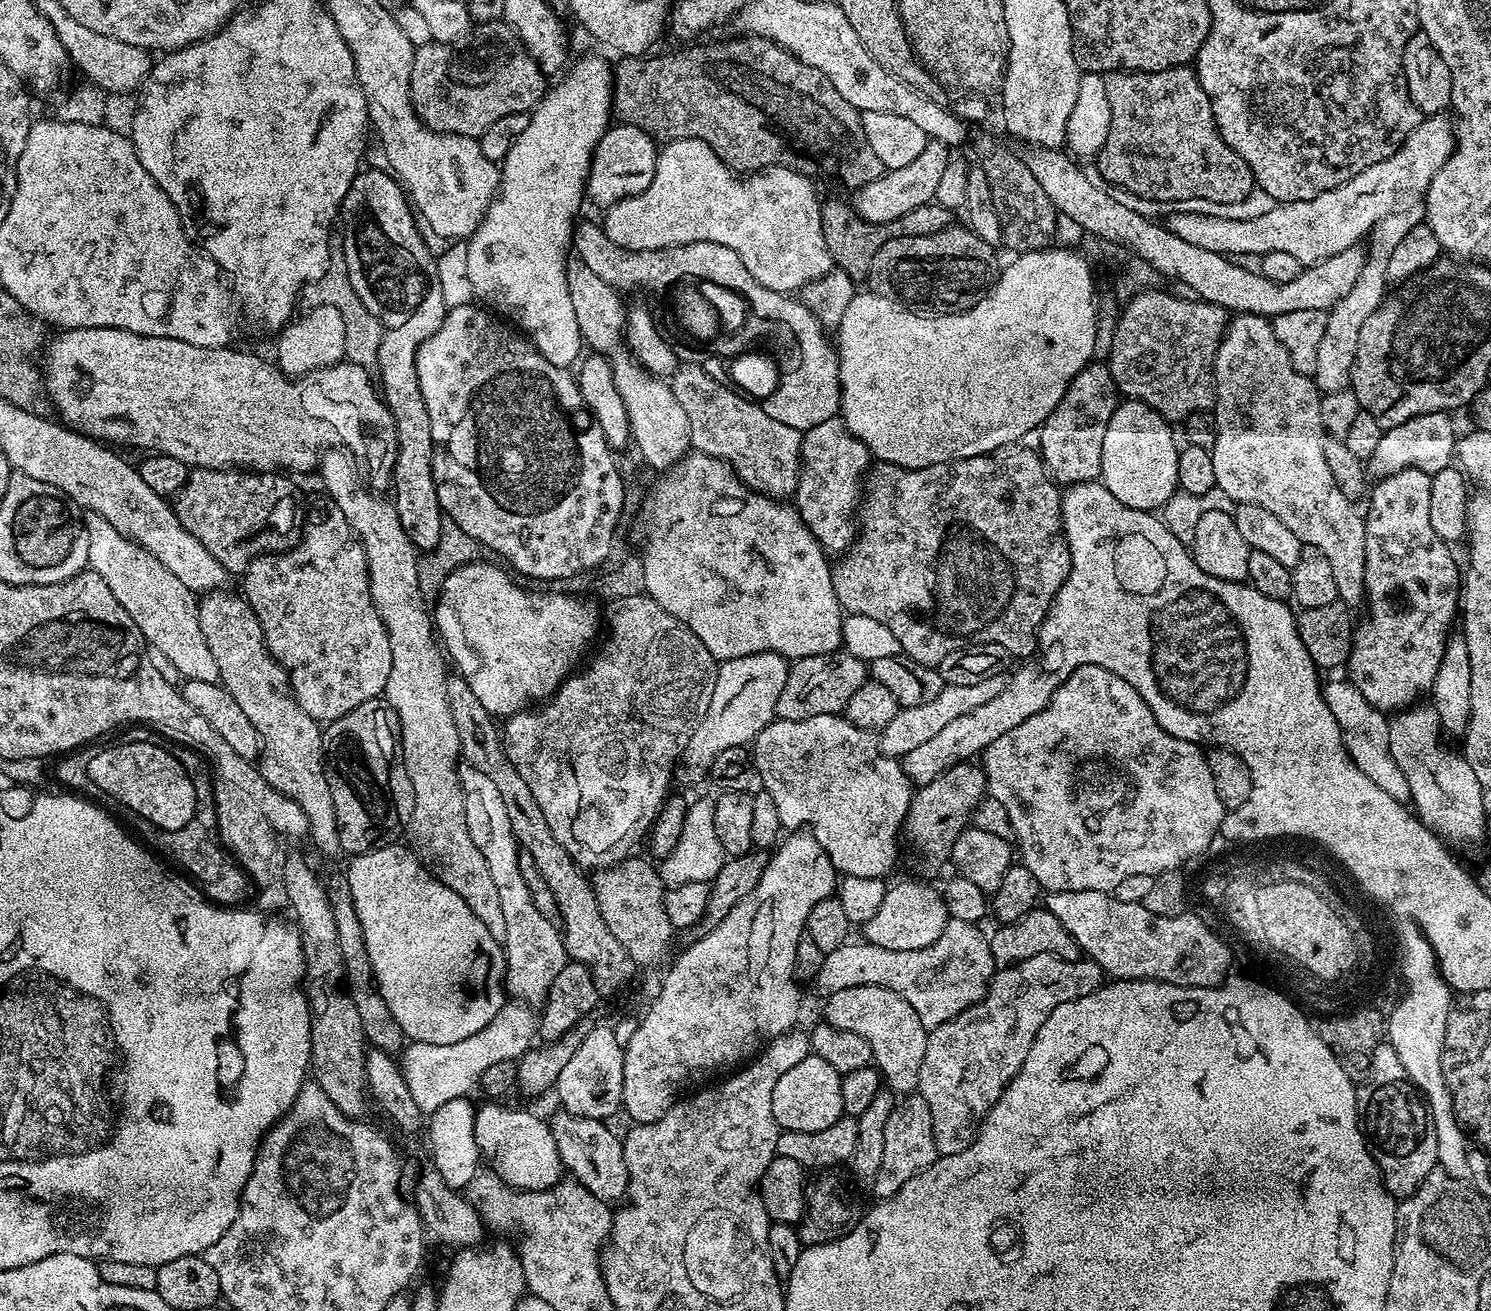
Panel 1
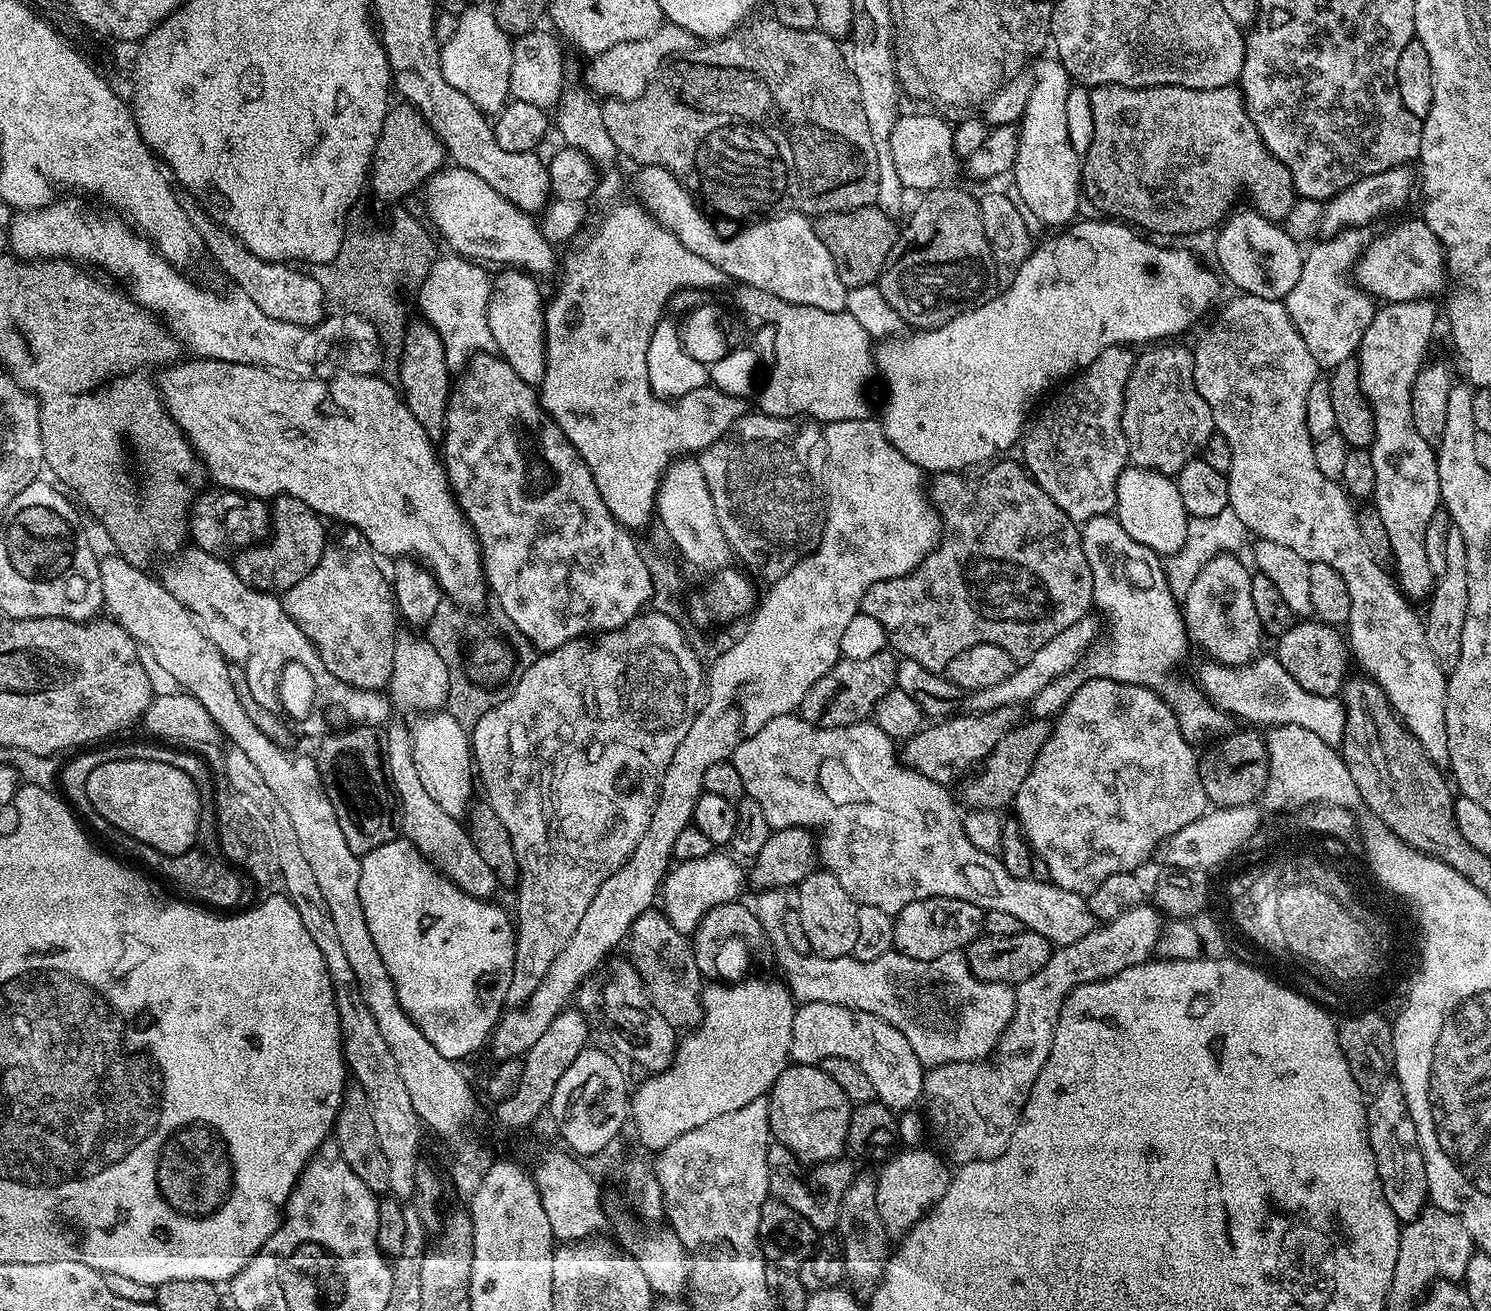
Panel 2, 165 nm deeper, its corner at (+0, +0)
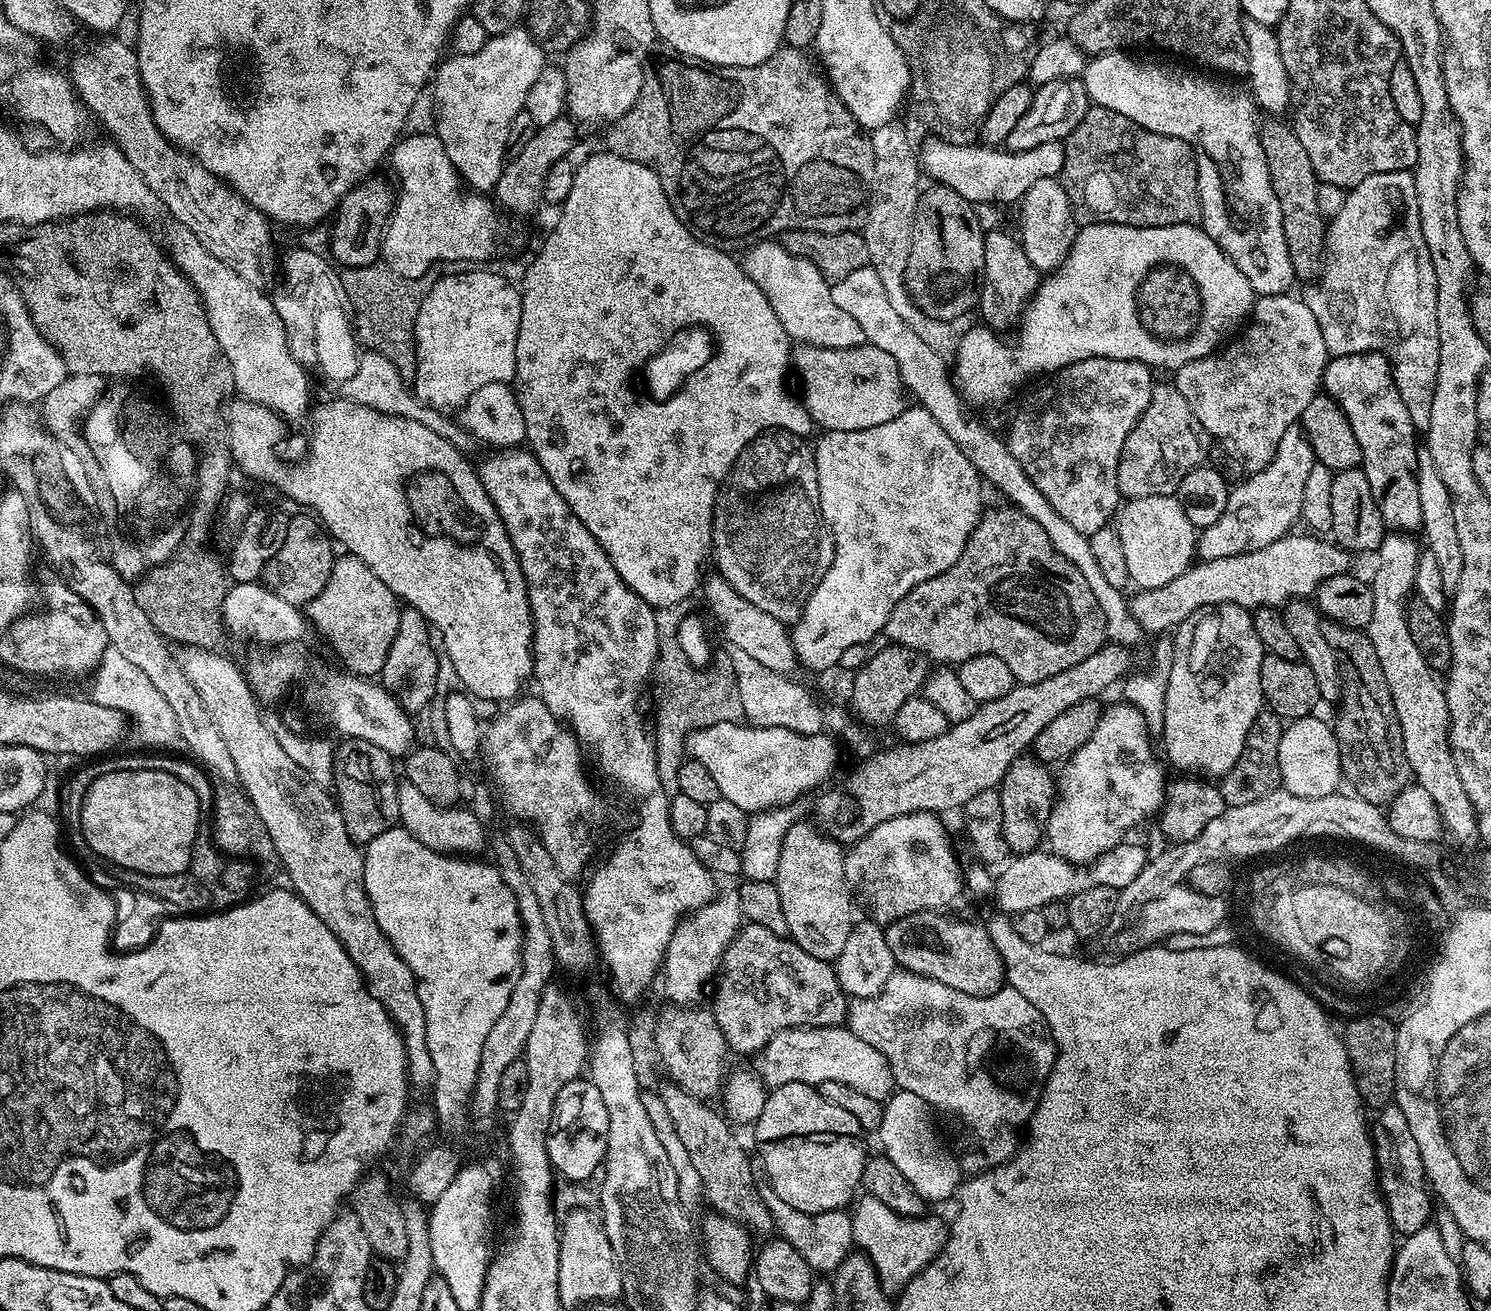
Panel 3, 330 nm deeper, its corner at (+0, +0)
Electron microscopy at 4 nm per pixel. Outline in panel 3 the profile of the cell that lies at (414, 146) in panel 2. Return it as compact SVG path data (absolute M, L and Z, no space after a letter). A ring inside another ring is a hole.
M369 178L340 198L332 224L332 256L341 269L361 268L381 259L381 237L391 218L394 188L384 180Z

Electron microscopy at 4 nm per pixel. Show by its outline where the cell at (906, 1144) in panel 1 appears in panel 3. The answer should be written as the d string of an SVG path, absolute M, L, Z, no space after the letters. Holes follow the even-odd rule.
M867 1194L861 1195L859 1200L850 1212L855 1247L872 1261L885 1292L899 1294L927 1264L933 1264L938 1253L944 1251L949 1225L931 1214L900 1216L890 1210L886 1202Z

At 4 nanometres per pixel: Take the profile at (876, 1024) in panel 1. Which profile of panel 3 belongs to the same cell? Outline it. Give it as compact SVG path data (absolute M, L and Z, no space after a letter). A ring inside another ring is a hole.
M846 1026L835 1028L787 1028L778 1030L774 1038L759 1053L758 1075L769 1089L781 1088L790 1082L819 1086L822 1082L846 1082L854 1090L884 1102L894 1091L892 1071L888 1059L870 1042L862 1042Z

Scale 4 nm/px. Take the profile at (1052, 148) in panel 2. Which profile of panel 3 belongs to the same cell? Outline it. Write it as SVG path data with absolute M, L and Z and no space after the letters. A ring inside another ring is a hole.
M1042 178L1026 190L1023 200L1019 201L1020 232L1018 239L1026 250L1026 258L1041 274L1051 274L1059 268L1066 258L1078 231L1078 221L1072 215L1072 203L1063 184L1056 178Z

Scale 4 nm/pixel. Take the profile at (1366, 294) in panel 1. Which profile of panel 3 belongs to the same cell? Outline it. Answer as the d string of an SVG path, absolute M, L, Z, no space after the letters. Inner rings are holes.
M1299 423L1292 424L1290 430L1282 434L1282 442L1278 444L1278 450L1270 463L1262 470L1245 475L1243 480L1231 485L1222 518L1218 518L1214 526L1199 533L1196 542L1199 559L1230 558L1262 550L1270 546L1270 542L1278 542L1278 538L1289 535L1295 529L1292 527L1296 520L1298 524L1301 519L1302 486L1306 486L1306 478L1316 463L1316 455L1303 427Z

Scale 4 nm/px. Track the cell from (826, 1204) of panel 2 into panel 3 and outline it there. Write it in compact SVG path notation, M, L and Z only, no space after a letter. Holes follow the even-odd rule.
M757 1179L756 1189L762 1198L762 1202L766 1202L773 1221L778 1222L778 1228L784 1231L781 1232L783 1239L788 1240L802 1254L802 1258L806 1258L806 1262L812 1267L813 1273L835 1273L838 1265L849 1256L854 1248L851 1215L844 1210L819 1212L817 1216L797 1214L792 1211L791 1206L782 1202L782 1198L778 1198L774 1194L774 1186L769 1184L767 1179Z

